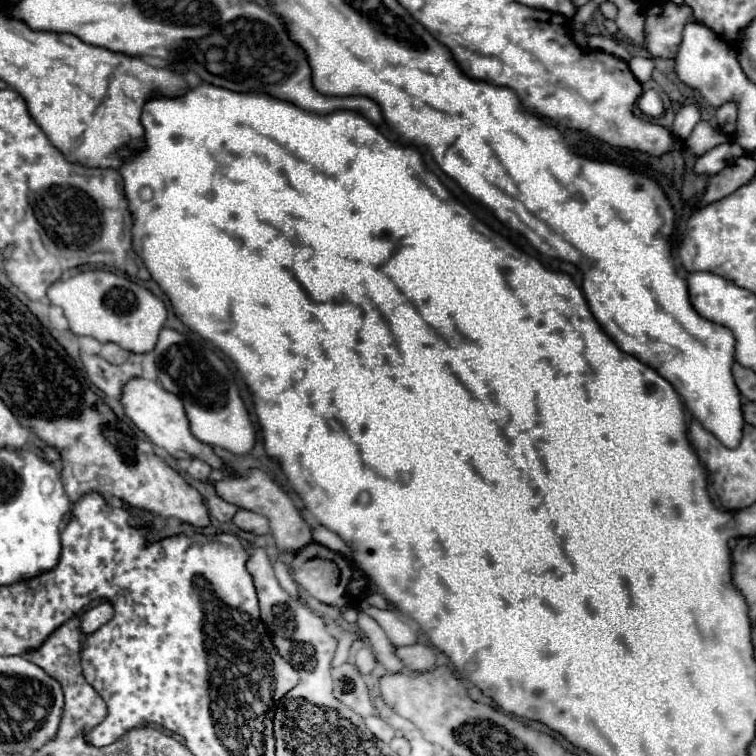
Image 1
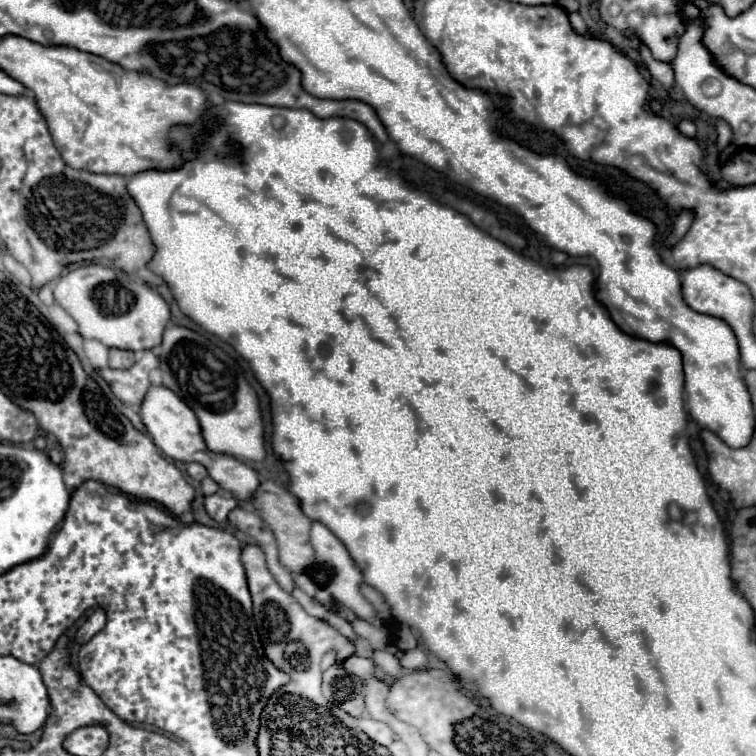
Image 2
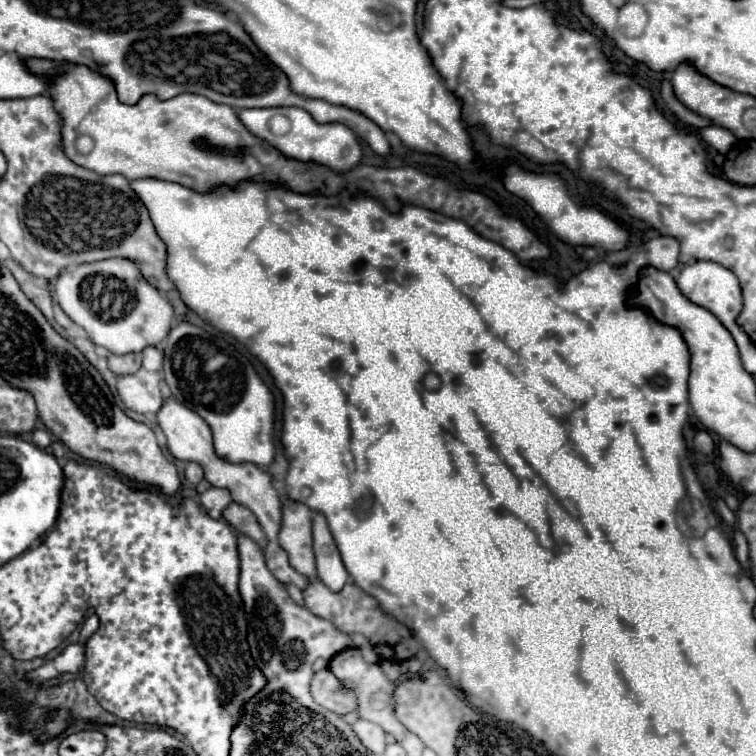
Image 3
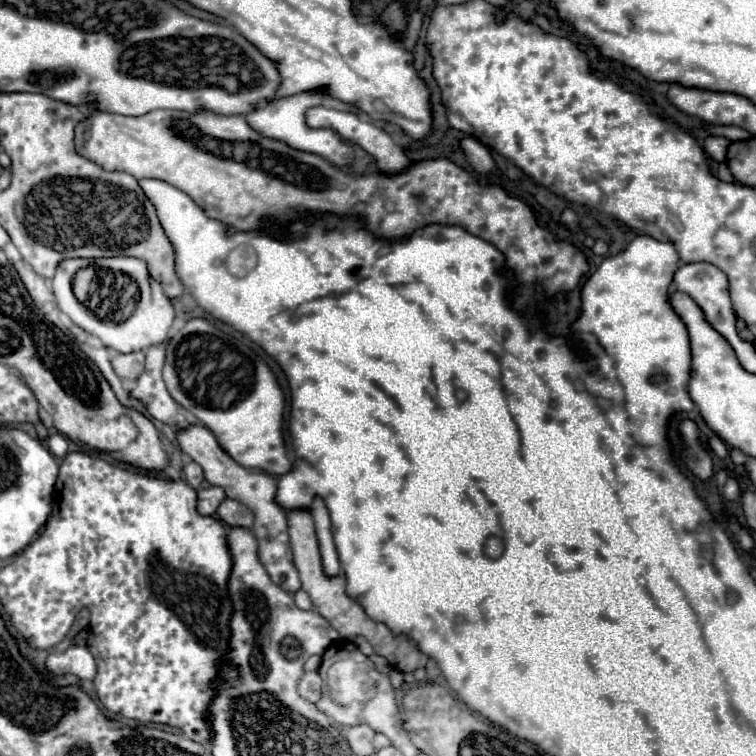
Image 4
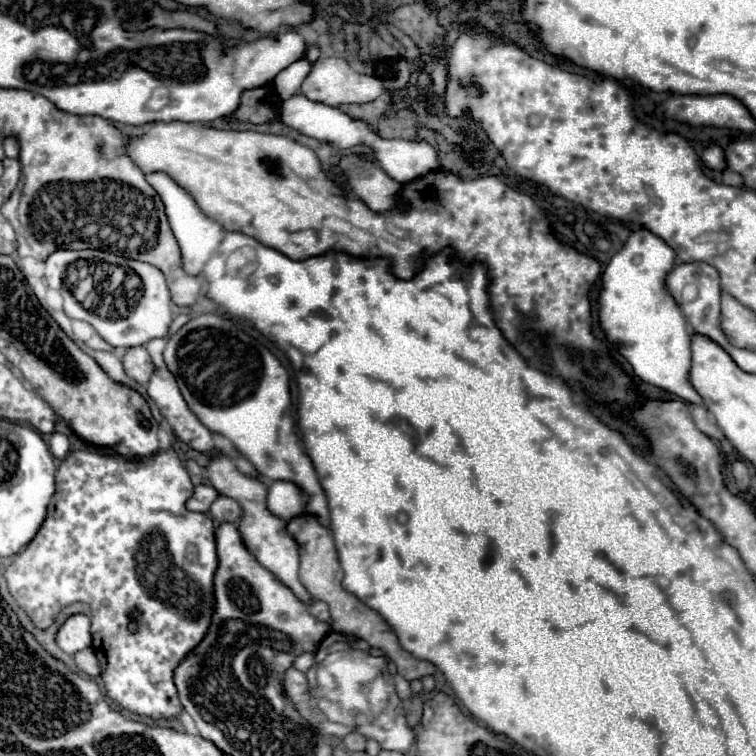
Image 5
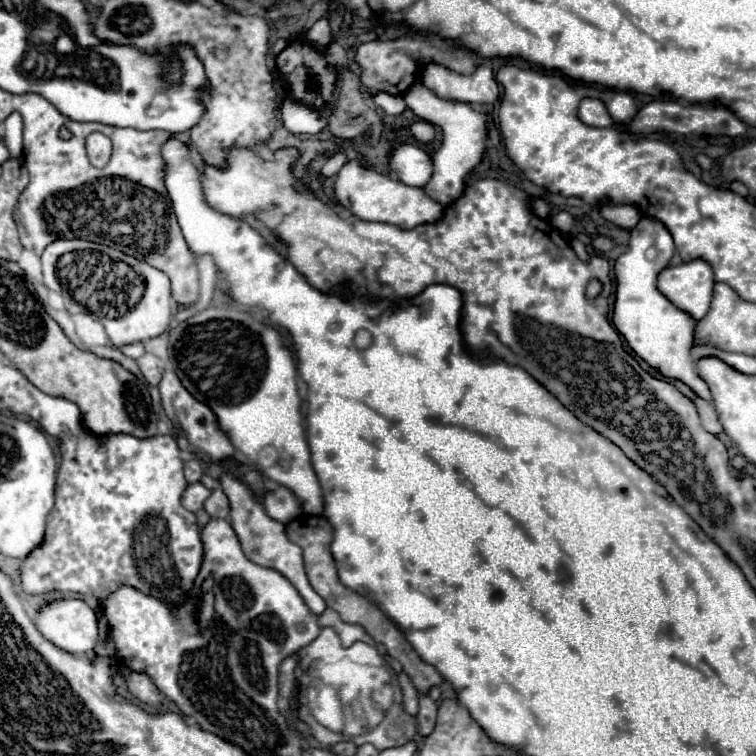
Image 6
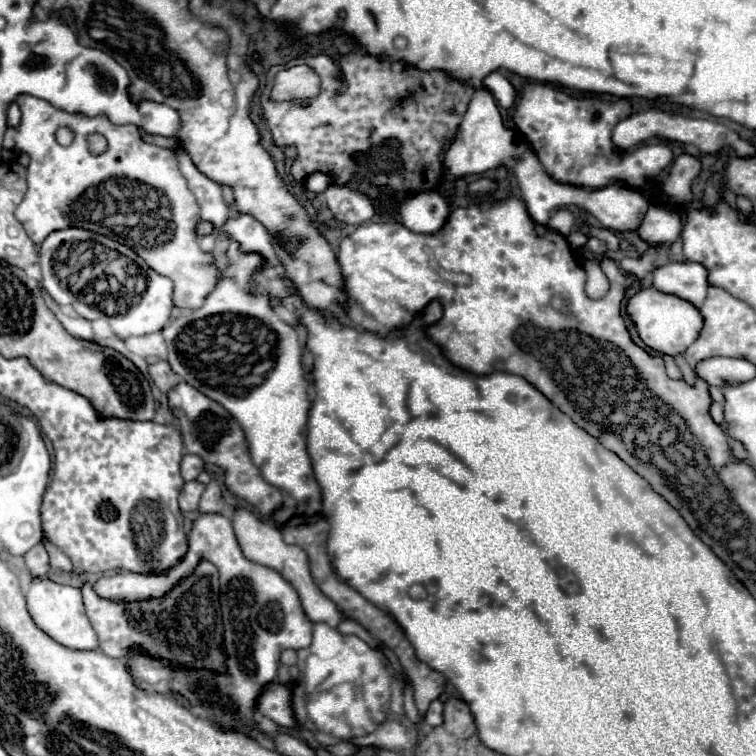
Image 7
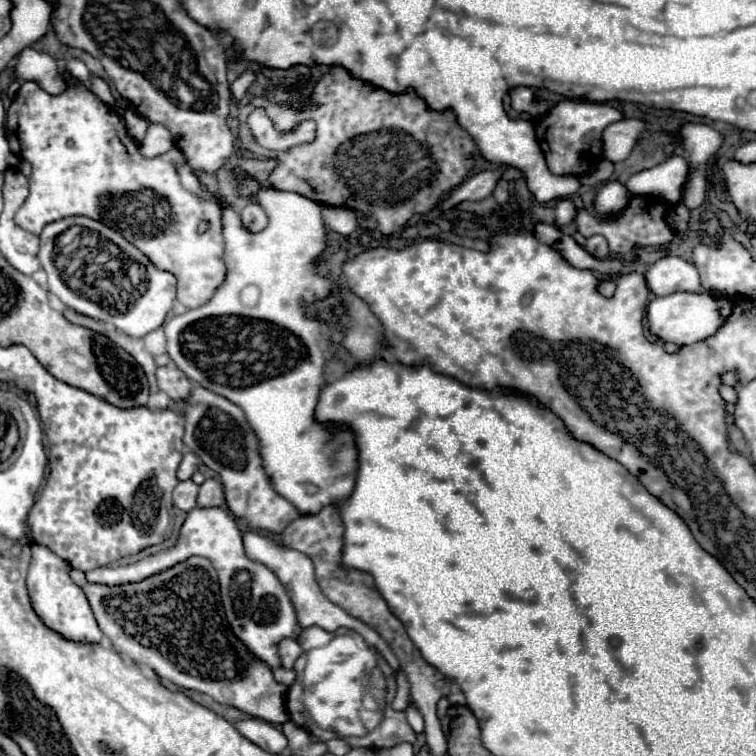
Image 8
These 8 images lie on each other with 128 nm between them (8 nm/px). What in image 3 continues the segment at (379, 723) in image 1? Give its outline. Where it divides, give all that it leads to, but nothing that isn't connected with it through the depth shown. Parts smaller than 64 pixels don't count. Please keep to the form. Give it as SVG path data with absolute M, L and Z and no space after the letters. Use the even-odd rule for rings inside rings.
M356 720L352 724L352 730L358 734L358 738L362 740L362 744L372 750L374 754L382 754L384 752L384 742L386 742L386 732L368 720Z

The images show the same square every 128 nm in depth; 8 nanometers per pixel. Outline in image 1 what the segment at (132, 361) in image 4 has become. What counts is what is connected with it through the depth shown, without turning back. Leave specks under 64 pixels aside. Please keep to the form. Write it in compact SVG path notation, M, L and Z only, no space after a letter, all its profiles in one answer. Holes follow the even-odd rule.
M106 342L106 344L102 344L102 348L100 348L100 356L102 356L104 360L112 362L112 364L122 364L122 362L126 362L126 360L128 360L130 352L128 352L128 350L124 350L124 348L120 348L118 344Z

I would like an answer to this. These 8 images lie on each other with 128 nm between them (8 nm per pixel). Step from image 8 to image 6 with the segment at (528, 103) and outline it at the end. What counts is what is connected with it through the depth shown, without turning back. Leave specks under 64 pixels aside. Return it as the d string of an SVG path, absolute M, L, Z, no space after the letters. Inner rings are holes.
M428 62L422 70L424 86L440 98L454 98L460 102L494 104L500 98L500 86L494 80L490 66L478 66L474 74L462 76L450 72L442 64Z

